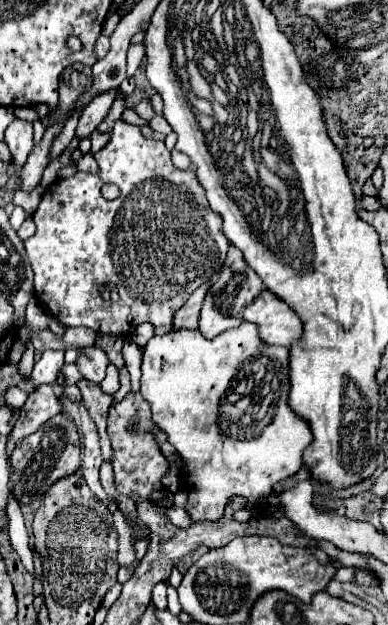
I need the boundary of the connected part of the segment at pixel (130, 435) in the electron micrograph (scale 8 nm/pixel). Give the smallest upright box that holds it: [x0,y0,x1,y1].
[107,392,169,498]

